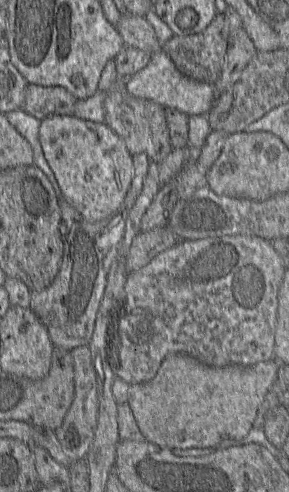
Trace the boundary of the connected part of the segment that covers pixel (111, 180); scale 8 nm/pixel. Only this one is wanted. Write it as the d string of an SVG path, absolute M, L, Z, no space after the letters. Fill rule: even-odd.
M55 115L40 123L39 140L62 197L88 222L99 222L119 210L133 178L132 154L106 123Z

